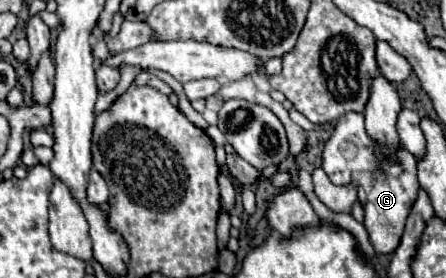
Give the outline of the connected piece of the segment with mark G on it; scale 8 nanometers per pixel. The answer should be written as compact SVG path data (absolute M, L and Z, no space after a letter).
M345 113L329 141L323 149L323 171L329 175L335 185L355 183L359 189L359 201L365 207L365 227L369 231L369 239L377 251L377 255L391 255L395 245L399 245L399 237L403 235L403 225L407 221L407 213L411 213L411 205L415 203L415 193L419 193L417 181L417 161L405 149L399 149L399 161L389 161L377 157L377 147L365 133L363 115L361 113Z

